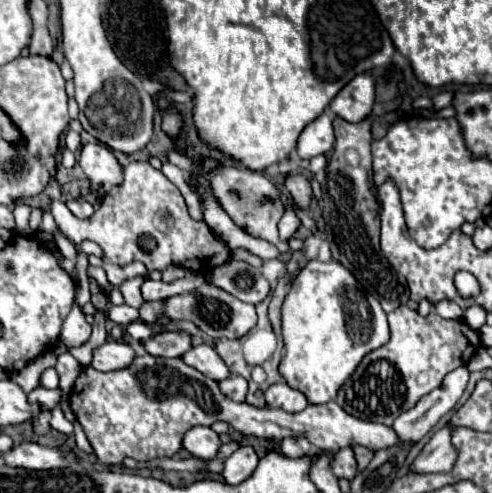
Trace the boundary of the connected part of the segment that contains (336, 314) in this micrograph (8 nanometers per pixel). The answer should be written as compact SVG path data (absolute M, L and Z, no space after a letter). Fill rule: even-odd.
M309 261L285 297L281 327L285 355L279 373L289 387L301 391L311 405L333 401L361 359L389 341L387 317L379 301L373 295L361 293L355 285L355 277L341 263ZM355 311L359 311L359 317Z

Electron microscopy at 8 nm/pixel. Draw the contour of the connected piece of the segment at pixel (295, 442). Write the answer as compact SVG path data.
M287 437L287 439L283 439L281 441L281 453L285 455L285 457L291 457L291 459L295 459L295 457L305 457L305 455L309 455L311 453L311 443L307 441L307 439L293 439L293 437Z

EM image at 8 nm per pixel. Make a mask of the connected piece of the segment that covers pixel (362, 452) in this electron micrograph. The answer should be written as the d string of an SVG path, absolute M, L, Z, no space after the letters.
M351 445L351 449L353 449L355 459L357 459L357 473L361 473L369 465L369 461L373 459L375 453L371 449L367 449L367 447L361 447L361 445Z

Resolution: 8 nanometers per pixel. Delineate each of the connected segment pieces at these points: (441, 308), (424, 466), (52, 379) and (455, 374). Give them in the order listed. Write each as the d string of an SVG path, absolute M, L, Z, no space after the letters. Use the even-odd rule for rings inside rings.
M441 301L441 303L437 303L435 311L441 317L445 317L445 319L461 319L463 317L463 309L457 303L453 303L453 301Z
M453 425L439 429L413 461L411 471L417 473L449 473L457 461L457 449L451 443Z
M45 369L41 375L41 385L47 389L55 389L59 387L59 375L55 369Z
M457 367L451 373L447 373L441 387L425 395L413 409L401 413L395 419L395 435L403 441L421 441L431 431L431 427L435 427L437 421L457 405L467 387L467 381L467 367Z

